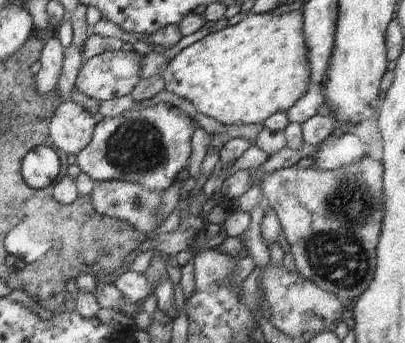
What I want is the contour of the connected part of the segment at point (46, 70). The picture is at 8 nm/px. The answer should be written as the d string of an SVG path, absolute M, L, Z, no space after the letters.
M57 36L47 40L47 44L41 50L41 68L36 74L36 88L39 96L55 95L58 88L57 80L61 76L61 65L63 64L63 49Z

